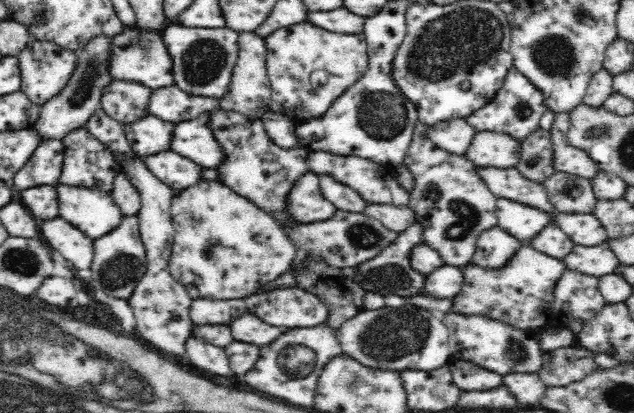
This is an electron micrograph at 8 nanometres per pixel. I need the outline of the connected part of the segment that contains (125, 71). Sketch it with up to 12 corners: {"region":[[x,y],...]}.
{"region":[[163,36],[112,37],[112,80],[152,90],[174,85]]}

